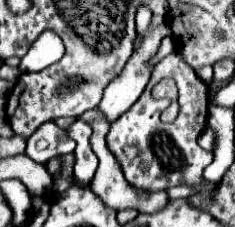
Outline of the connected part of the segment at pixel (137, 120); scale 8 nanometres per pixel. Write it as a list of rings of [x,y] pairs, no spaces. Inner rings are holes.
[[[174,51],[163,58],[154,68],[150,81],[142,96],[126,113],[116,119],[110,125],[106,136],[106,145],[120,163],[120,169],[124,171],[124,177],[128,183],[140,191],[164,191],[174,185],[200,185],[202,183],[202,171],[208,167],[214,159],[214,153],[204,151],[196,139],[206,127],[208,117],[208,85],[198,79],[198,75],[188,67],[181,55]],[[162,77],[172,77],[180,91],[180,115],[172,125],[164,125],[160,121],[160,102],[155,102],[151,95],[152,88]],[[134,145],[140,155],[136,159],[130,159],[124,155],[122,147]]]

